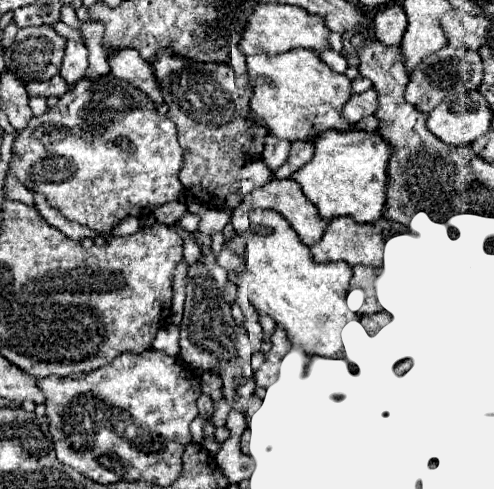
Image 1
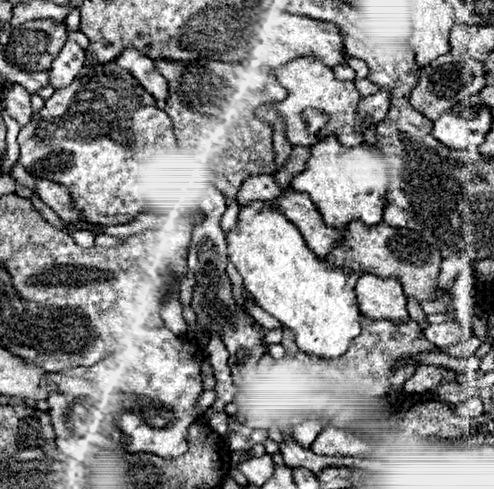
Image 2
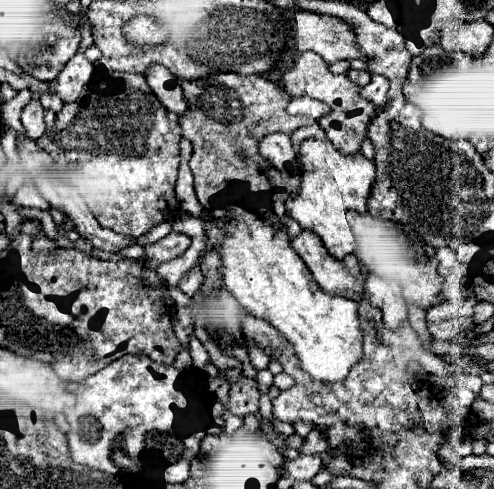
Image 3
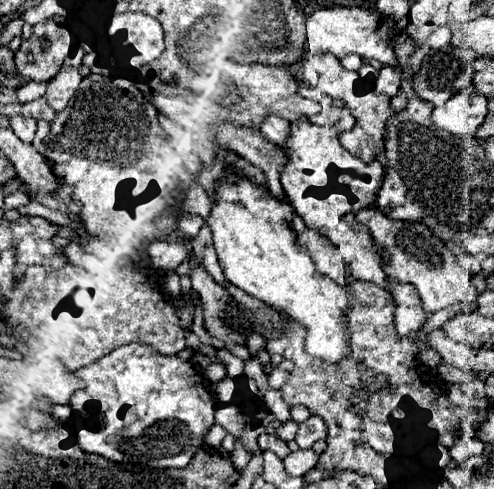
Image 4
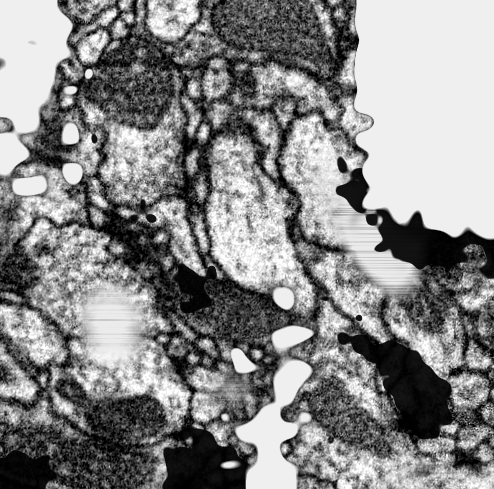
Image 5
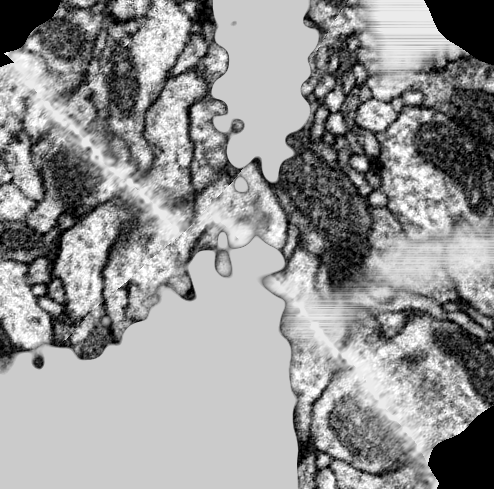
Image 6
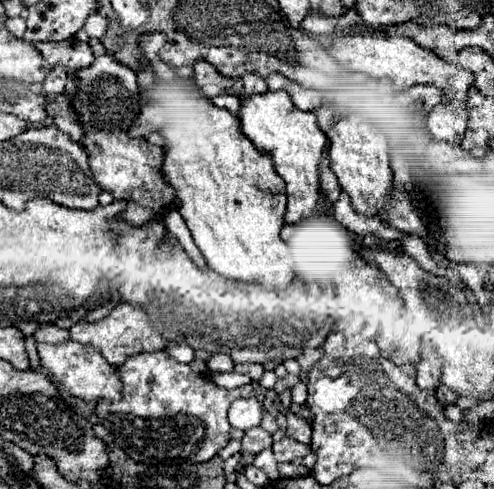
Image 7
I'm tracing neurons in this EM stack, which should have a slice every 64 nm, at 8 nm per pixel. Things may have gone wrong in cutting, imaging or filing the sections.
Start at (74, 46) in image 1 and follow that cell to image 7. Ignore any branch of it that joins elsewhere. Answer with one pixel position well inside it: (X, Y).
(55, 83)

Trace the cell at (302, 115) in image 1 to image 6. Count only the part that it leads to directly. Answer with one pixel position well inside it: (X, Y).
(84, 249)

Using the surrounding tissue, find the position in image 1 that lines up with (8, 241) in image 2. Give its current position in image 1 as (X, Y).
(12, 247)

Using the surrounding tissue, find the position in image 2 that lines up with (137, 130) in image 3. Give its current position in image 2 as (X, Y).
(128, 122)

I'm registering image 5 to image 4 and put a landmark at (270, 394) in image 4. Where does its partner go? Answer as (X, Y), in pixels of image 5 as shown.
(243, 388)

